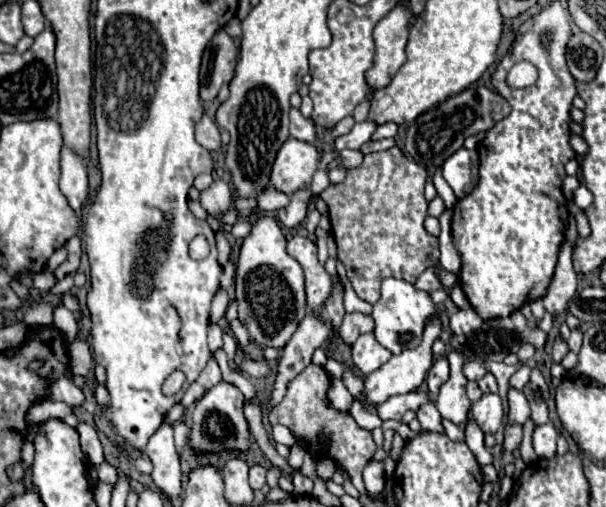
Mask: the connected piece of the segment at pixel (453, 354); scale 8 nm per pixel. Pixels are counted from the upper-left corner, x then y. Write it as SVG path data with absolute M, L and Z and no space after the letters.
M451 350L447 354L447 360L451 366L451 376L441 386L435 404L443 418L455 424L461 424L467 420L467 412L471 408L471 400L467 398L467 392L465 392L467 378L463 374L463 356L457 350Z

